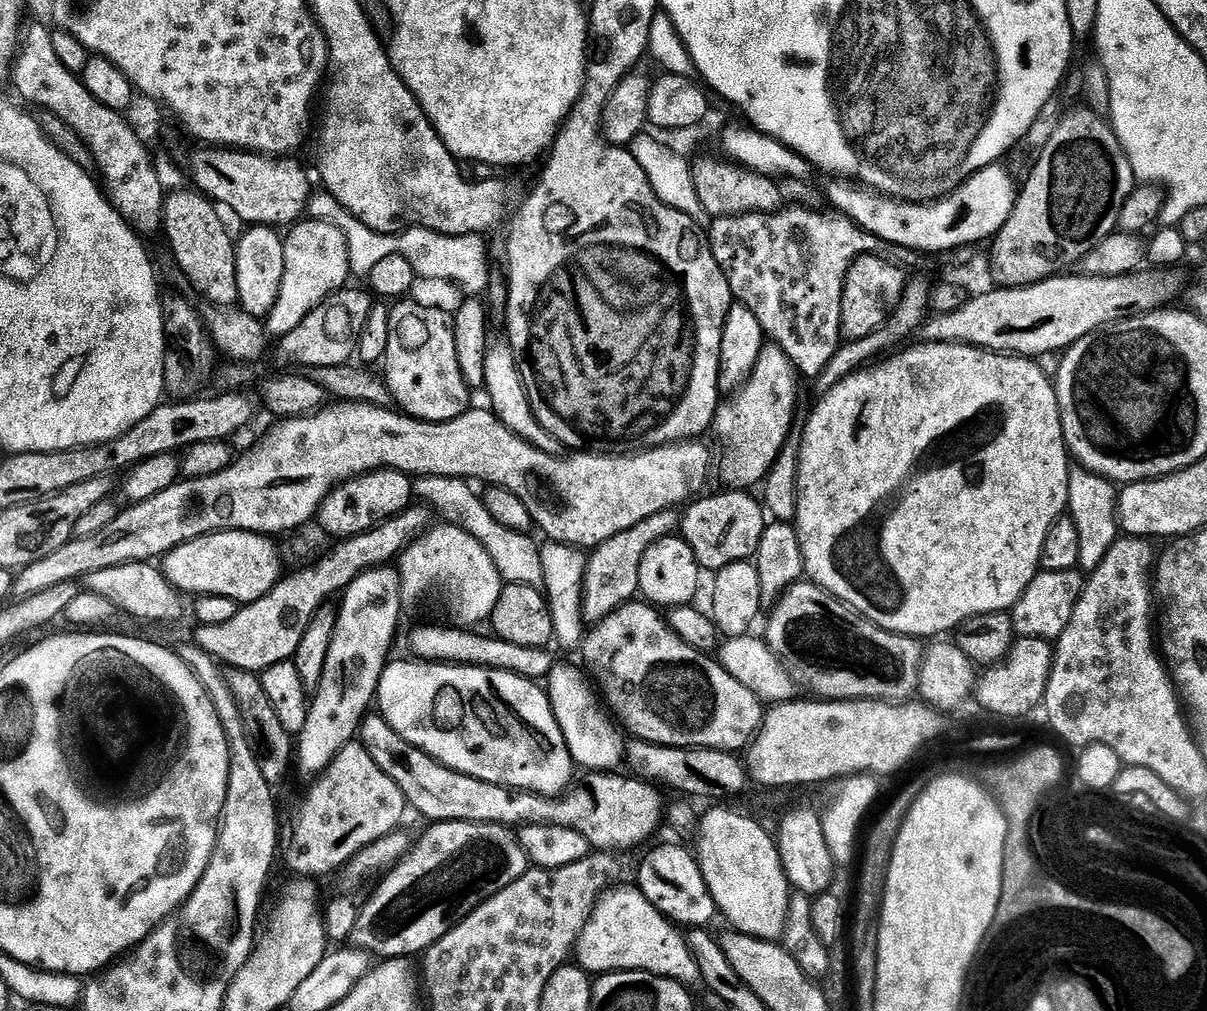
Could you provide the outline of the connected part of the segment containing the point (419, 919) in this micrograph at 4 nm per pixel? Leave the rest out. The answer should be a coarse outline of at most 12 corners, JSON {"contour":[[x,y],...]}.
{"contour":[[433,823],[350,933],[427,953],[530,867],[502,824]]}

